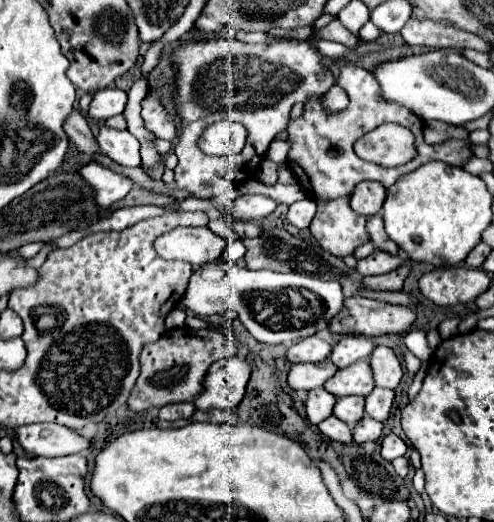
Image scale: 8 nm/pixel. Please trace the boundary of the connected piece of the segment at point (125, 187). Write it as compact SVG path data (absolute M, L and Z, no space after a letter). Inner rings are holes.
M94 161L80 167L80 175L94 189L96 203L100 205L100 209L108 209L112 203L124 199L126 193L134 185L128 177L118 175L118 173L110 171L108 167L104 167L100 163L94 163Z

